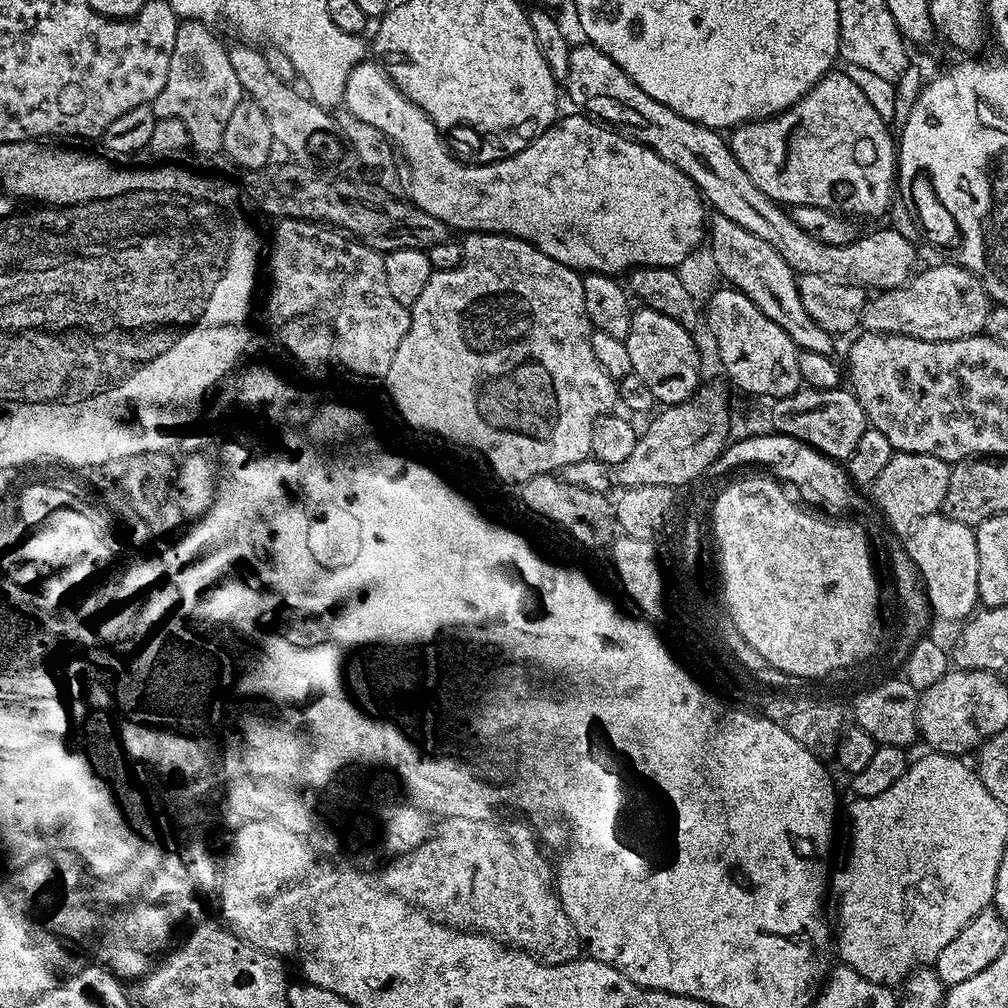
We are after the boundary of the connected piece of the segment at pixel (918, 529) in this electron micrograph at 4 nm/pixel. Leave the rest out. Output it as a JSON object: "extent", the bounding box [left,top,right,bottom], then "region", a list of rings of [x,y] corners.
{"extent":[906,514,978,622],"region":[[[943,514],[928,516],[912,529],[906,547],[918,566],[933,613],[944,620],[963,622],[977,611],[978,542],[973,525],[963,524]]]}

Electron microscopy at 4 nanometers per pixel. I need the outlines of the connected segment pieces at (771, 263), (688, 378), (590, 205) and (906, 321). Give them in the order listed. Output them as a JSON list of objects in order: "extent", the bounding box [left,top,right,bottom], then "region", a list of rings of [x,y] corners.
[{"extent":[710,214,833,356],"region":[[[719,214],[713,215],[710,220],[710,249],[716,263],[716,271],[724,276],[729,285],[735,286],[739,291],[746,293],[750,302],[770,318],[772,324],[782,326],[788,337],[800,350],[814,350],[818,354],[832,356],[833,333],[822,330],[818,322],[806,310],[806,306],[800,297],[800,282],[797,273],[792,267],[770,246],[770,242],[762,242],[758,234],[750,234],[738,222],[730,222],[730,218]]]},{"extent":[622,307,701,406],"region":[[[641,307],[640,312],[633,311],[628,322],[628,334],[622,341],[624,352],[628,355],[628,364],[636,375],[635,383],[646,393],[649,401],[657,400],[660,406],[673,406],[685,404],[691,400],[694,393],[701,387],[700,356],[696,348],[693,333],[685,325],[674,322],[672,318],[666,318],[666,314],[658,314],[652,308]]]},{"extent":[342,58,706,277],"region":[[[368,58],[365,59],[363,62],[355,64],[354,67],[350,70],[350,74],[346,78],[346,86],[342,90],[342,96],[344,96],[344,106],[352,112],[353,115],[356,115],[359,117],[360,120],[366,120],[369,124],[372,124],[376,127],[377,130],[379,130],[380,133],[382,133],[395,147],[398,149],[400,147],[400,152],[402,155],[404,155],[404,160],[406,163],[408,163],[408,168],[410,171],[412,171],[412,197],[410,197],[411,203],[415,205],[415,207],[421,208],[426,214],[430,214],[433,216],[435,220],[440,220],[447,226],[449,229],[455,230],[455,228],[465,228],[463,231],[465,233],[471,234],[473,232],[502,232],[509,236],[519,236],[522,240],[528,240],[529,242],[534,245],[535,248],[538,250],[542,250],[542,254],[546,254],[550,258],[554,258],[558,263],[565,264],[567,268],[573,269],[581,274],[588,274],[588,273],[596,273],[602,276],[611,276],[615,277],[617,275],[616,272],[624,272],[627,273],[629,270],[635,269],[637,266],[642,268],[670,268],[675,269],[678,264],[682,262],[684,258],[688,254],[692,252],[694,248],[697,247],[701,243],[700,240],[703,238],[705,239],[706,236],[706,216],[704,220],[704,208],[706,209],[706,200],[704,196],[702,195],[699,188],[696,187],[695,182],[689,178],[686,174],[682,172],[678,168],[678,166],[674,166],[670,162],[666,160],[666,158],[662,158],[659,156],[656,151],[653,150],[653,148],[648,147],[647,144],[640,143],[639,140],[633,138],[631,135],[625,134],[623,131],[617,130],[615,127],[609,126],[587,114],[576,114],[580,116],[564,116],[561,115],[559,119],[557,119],[556,123],[552,125],[551,128],[546,129],[545,132],[538,138],[534,138],[529,144],[523,148],[520,152],[514,153],[513,156],[507,156],[504,160],[494,160],[490,164],[470,164],[467,163],[459,158],[457,158],[453,153],[450,151],[449,145],[446,143],[445,137],[440,133],[439,130],[437,130],[434,122],[429,118],[427,113],[423,111],[415,103],[415,101],[411,100],[408,96],[405,96],[404,91],[401,90],[401,88],[398,87],[396,83],[392,80],[392,77],[388,74],[388,69],[384,67],[383,63],[377,62],[375,59]]]},{"extent":[862,262,994,340],"region":[[[959,262],[936,264],[919,271],[901,288],[881,291],[864,307],[862,324],[869,332],[910,336],[923,340],[957,340],[984,332],[994,301],[983,280]]]}]

